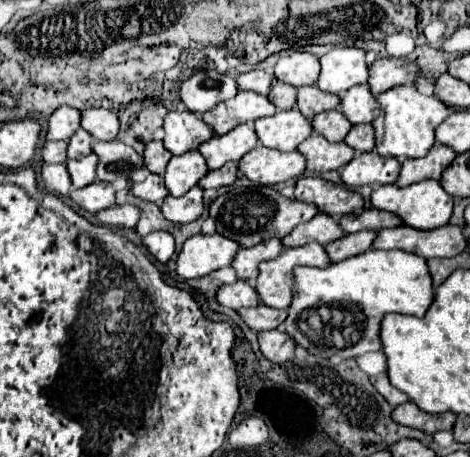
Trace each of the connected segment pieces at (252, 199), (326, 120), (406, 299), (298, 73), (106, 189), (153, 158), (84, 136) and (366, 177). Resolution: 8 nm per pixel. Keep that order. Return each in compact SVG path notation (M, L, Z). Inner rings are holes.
M236 186L230 192L218 196L210 206L210 218L216 222L216 232L222 236L236 240L242 244L242 248L250 248L260 244L266 238L284 238L302 222L310 222L318 210L312 204L306 204L302 200L286 198L278 190L270 186Z
M338 110L320 112L318 116L312 118L312 124L314 124L314 132L326 136L326 140L330 140L330 142L342 142L344 136L348 134L348 130L352 128L352 124L346 122L342 112L338 112Z
M370 248L368 252L330 264L326 268L310 268L310 266L294 268L294 276L296 276L296 294L288 318L284 322L284 330L292 334L302 348L306 348L306 334L300 332L298 328L298 316L306 308L334 302L356 302L368 316L364 334L356 344L356 356L360 356L372 350L382 350L380 340L382 316L386 316L388 312L398 312L422 318L434 300L434 284L430 280L430 272L426 272L426 260L422 260L420 256L410 256L410 252Z
M294 52L290 56L282 56L274 66L274 74L278 80L292 84L296 88L316 84L318 80L318 56L310 52Z
M96 180L92 182L90 186L86 188L80 188L80 190L72 190L70 192L70 198L82 206L84 210L88 212L100 212L104 208L110 208L114 206L114 200L116 200L116 190L112 184L106 184L102 180Z
M152 140L146 150L144 150L144 160L148 170L152 170L154 174L162 174L166 170L166 164L170 162L172 154L164 148L162 140Z
M78 130L68 144L68 158L78 158L78 156L88 156L92 154L92 142L94 136L90 136L86 130Z
M358 152L352 162L348 162L340 176L346 186L378 186L378 184L394 184L398 180L400 160L382 160L378 152Z

